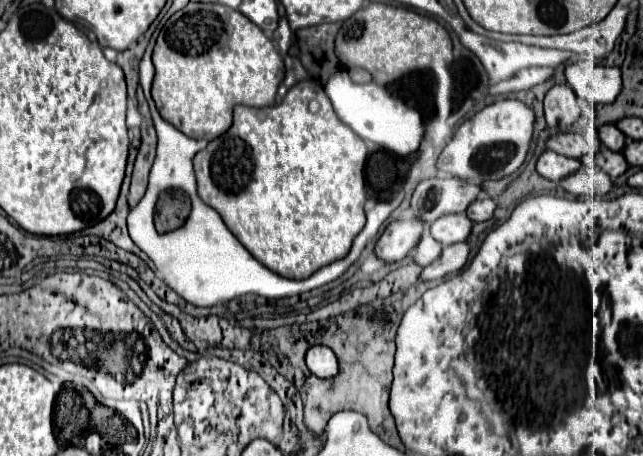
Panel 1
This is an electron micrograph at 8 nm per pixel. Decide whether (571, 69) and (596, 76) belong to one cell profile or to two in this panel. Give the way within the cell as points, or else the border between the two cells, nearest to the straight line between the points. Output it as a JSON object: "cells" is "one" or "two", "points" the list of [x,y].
{"cells":"one","points":[[589,76]]}

